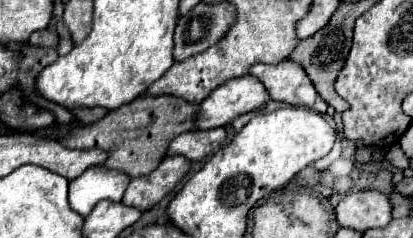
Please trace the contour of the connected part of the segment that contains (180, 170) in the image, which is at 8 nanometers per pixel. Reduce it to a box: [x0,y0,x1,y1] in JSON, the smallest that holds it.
[122,156,190,210]

